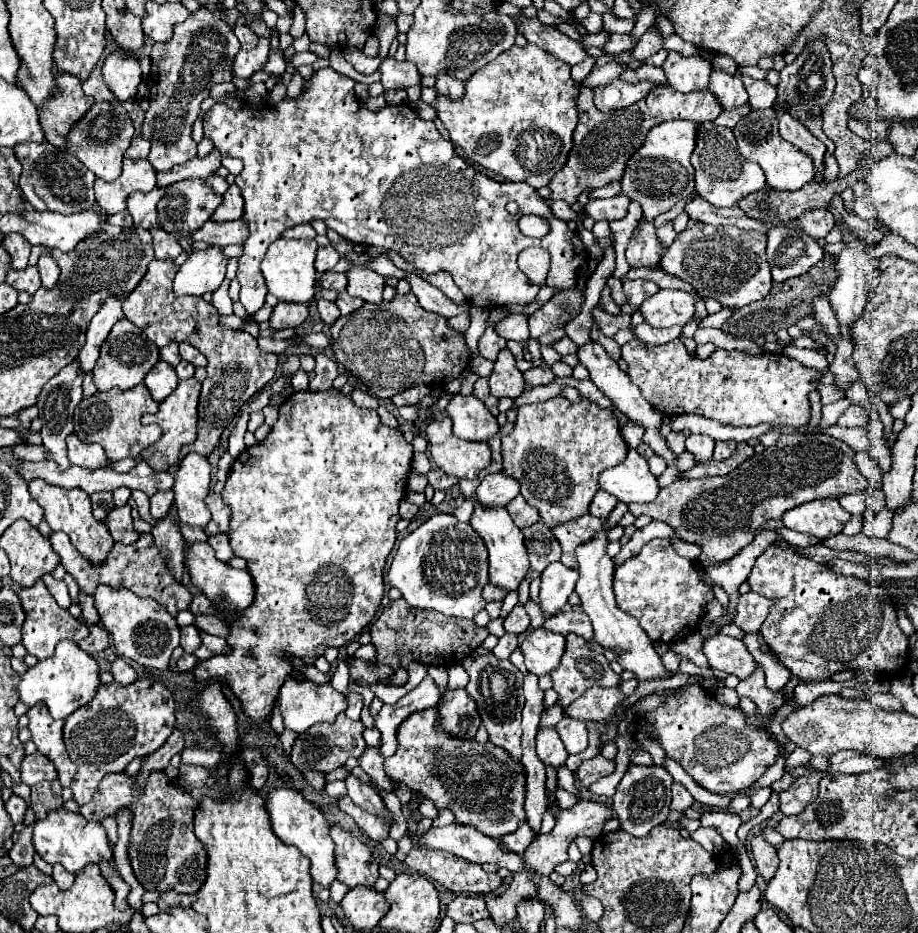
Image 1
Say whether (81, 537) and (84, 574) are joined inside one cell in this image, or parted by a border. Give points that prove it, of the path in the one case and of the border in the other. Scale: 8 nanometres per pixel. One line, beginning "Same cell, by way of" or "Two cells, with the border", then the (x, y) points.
Two cells, with the border (63, 531), (70, 538), (71, 544), (74, 545), (79, 556), (83, 557), (83, 560), (87, 560), (89, 564), (95, 566), (103, 564)

